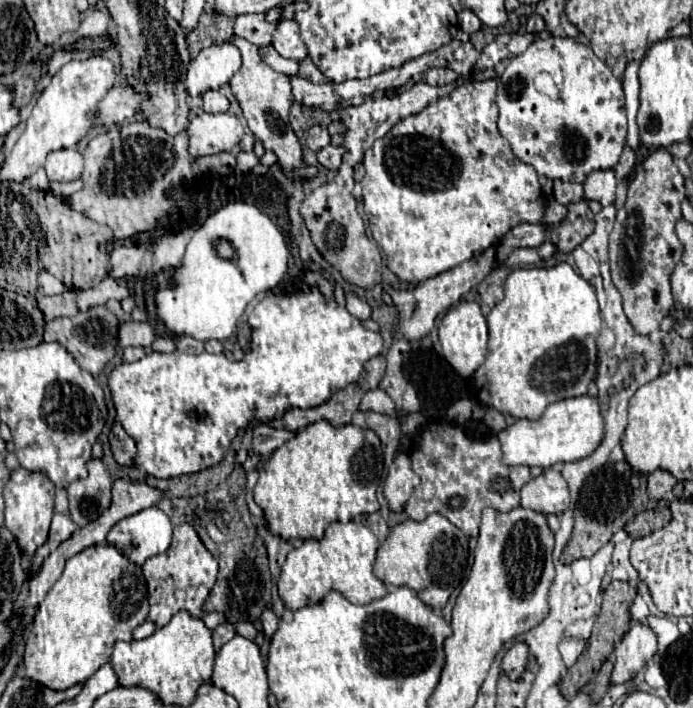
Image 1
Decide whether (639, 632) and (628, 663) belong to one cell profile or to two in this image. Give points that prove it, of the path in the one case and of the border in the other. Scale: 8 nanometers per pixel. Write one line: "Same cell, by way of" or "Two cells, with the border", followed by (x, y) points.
Same cell, by way of (633, 647)

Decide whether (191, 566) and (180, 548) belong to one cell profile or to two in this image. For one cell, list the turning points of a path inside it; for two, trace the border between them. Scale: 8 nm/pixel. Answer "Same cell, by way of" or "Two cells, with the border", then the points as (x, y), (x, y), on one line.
Same cell, by way of (180, 561)

